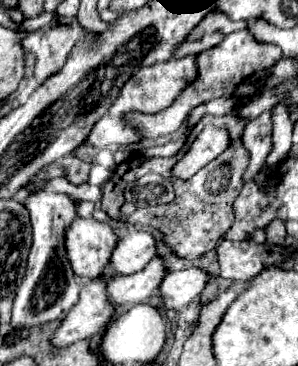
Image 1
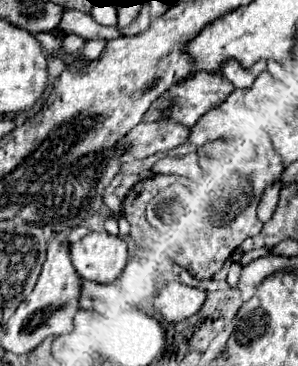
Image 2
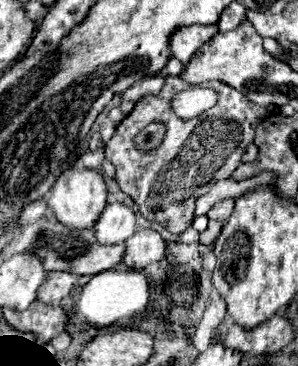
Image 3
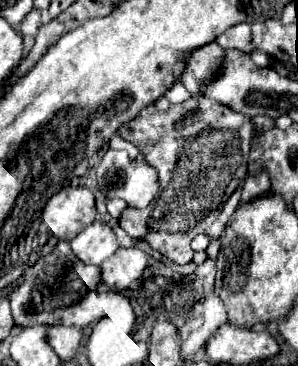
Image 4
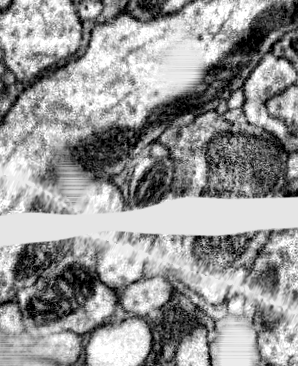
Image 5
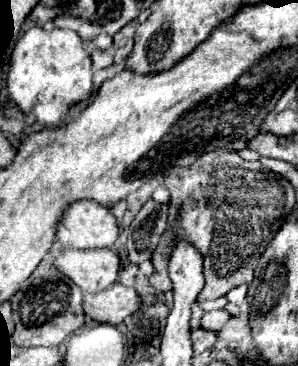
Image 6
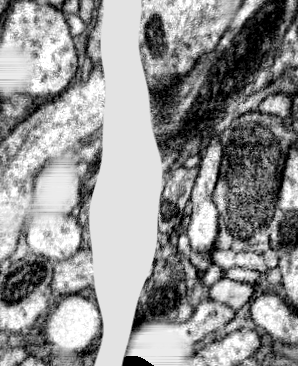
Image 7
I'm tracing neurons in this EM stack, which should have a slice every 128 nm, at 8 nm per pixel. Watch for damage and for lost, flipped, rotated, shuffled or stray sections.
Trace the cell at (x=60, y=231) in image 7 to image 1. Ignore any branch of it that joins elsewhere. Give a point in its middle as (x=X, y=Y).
(x=133, y=253)

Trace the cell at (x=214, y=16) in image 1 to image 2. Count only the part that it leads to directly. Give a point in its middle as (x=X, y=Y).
(x=239, y=76)

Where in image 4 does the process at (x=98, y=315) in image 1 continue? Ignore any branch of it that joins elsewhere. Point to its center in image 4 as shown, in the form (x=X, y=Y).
(x=66, y=342)

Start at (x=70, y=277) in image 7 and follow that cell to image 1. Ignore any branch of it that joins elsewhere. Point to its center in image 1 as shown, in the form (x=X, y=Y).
(x=180, y=288)

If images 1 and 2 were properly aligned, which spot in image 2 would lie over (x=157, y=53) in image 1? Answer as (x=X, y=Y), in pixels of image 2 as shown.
(x=183, y=69)

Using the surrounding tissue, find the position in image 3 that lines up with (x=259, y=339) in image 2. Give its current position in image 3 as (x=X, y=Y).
(x=240, y=281)

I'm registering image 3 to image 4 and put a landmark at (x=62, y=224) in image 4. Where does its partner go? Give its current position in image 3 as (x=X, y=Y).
(x=66, y=207)

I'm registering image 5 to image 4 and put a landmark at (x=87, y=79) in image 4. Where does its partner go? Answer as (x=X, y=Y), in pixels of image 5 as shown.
(x=135, y=73)

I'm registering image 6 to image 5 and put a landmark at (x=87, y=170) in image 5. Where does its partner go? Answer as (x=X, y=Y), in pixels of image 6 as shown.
(x=85, y=200)

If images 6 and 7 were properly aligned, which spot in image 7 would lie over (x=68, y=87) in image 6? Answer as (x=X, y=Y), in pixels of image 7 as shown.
(x=48, y=54)

